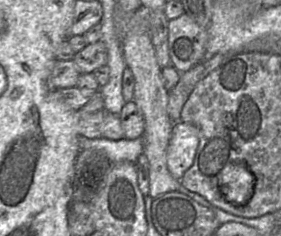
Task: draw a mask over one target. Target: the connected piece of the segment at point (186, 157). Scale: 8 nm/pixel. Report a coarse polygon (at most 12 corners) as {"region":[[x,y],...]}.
{"region":[[174,122],[167,167],[180,180],[192,166],[199,130]]}

